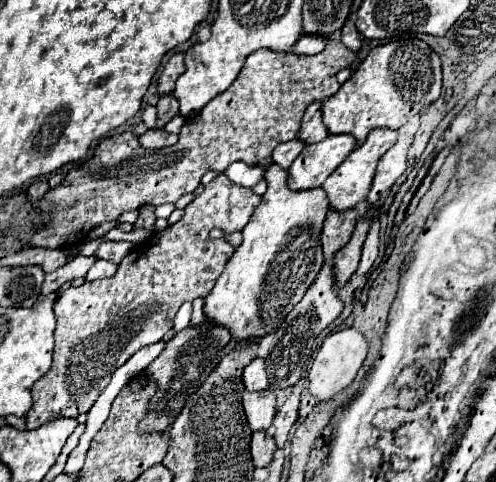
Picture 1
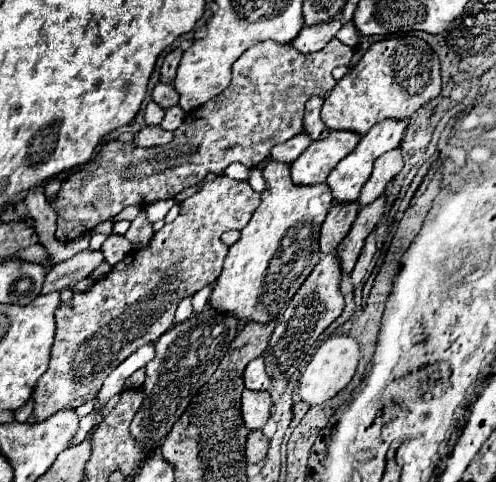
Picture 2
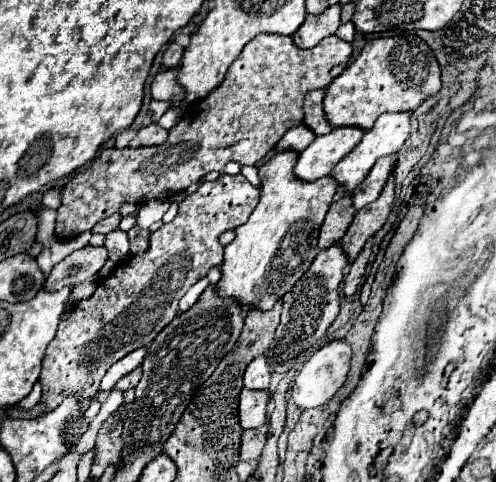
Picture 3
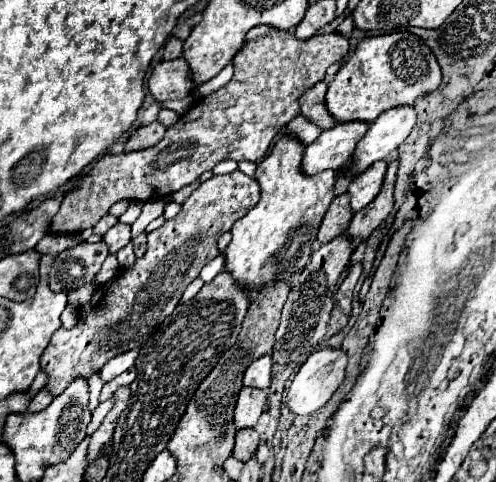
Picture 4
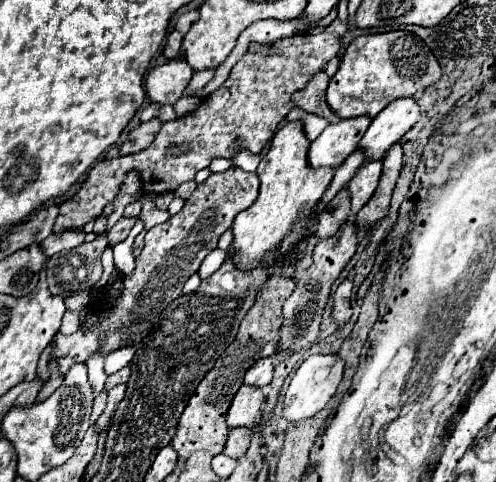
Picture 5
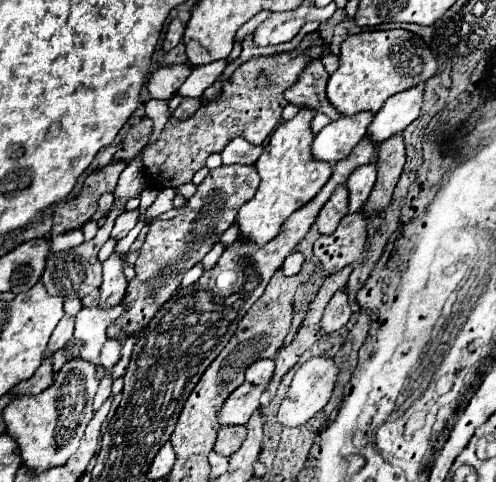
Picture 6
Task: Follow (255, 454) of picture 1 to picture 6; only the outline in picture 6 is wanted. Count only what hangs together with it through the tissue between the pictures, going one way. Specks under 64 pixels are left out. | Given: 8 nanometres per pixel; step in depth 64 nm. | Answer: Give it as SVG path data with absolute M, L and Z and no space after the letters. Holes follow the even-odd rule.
M226 426L220 430L220 436L216 440L216 452L222 456L232 456L246 438L246 426Z

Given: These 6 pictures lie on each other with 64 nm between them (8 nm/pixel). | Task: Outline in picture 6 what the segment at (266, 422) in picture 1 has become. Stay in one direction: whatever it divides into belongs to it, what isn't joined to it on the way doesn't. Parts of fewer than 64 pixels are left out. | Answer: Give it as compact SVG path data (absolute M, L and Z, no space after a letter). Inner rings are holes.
M244 382L238 386L232 396L224 402L224 410L220 410L220 424L222 426L236 426L246 424L250 416L260 408L260 394L262 388Z

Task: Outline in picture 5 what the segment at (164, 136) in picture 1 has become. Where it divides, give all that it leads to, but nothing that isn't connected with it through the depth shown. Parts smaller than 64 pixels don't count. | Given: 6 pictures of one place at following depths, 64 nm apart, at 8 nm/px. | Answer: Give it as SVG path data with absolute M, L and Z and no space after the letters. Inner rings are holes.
M152 118L150 122L140 124L140 126L138 126L136 130L132 130L132 132L128 134L128 138L124 140L124 144L122 144L122 148L120 148L120 154L124 156L124 154L132 154L132 152L140 152L140 150L148 148L148 146L154 142L156 134L160 132L160 126L162 126L162 122L160 122L158 118Z

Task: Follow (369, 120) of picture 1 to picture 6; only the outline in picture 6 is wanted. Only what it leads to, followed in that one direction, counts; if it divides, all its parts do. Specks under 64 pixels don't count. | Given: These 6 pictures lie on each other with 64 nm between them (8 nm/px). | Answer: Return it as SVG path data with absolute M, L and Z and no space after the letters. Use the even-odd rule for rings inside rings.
M408 30L362 32L348 36L342 44L340 66L330 76L326 94L330 104L334 104L334 108L344 116L364 110L376 114L390 96L424 84L428 78L436 76L436 72L438 62L420 36Z

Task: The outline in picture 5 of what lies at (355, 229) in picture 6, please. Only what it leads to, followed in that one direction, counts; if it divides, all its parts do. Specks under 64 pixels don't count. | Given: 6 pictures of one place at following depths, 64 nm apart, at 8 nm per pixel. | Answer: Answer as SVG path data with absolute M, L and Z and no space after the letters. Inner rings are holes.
M344 224L336 236L328 240L320 240L312 252L312 264L308 270L296 280L296 288L292 296L284 304L284 324L280 328L280 340L276 346L276 352L302 352L306 346L314 344L318 334L320 334L320 322L322 322L322 312L328 302L328 296L332 292L332 284L344 270L344 266L350 262L350 258L358 250L358 236L356 228L352 224Z

